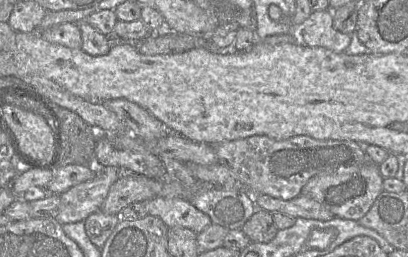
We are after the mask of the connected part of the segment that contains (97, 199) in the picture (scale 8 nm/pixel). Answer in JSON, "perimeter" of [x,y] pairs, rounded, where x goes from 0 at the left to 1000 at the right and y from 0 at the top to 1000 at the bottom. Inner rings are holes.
{"perimeter":[[[250,642],[235,646],[235,685],[211,708],[189,716],[159,747],[145,755],[147,794],[137,856],[150,872],[184,868],[206,860],[221,833],[243,821],[270,728],[289,700],[299,677],[299,661],[289,650]]]}

